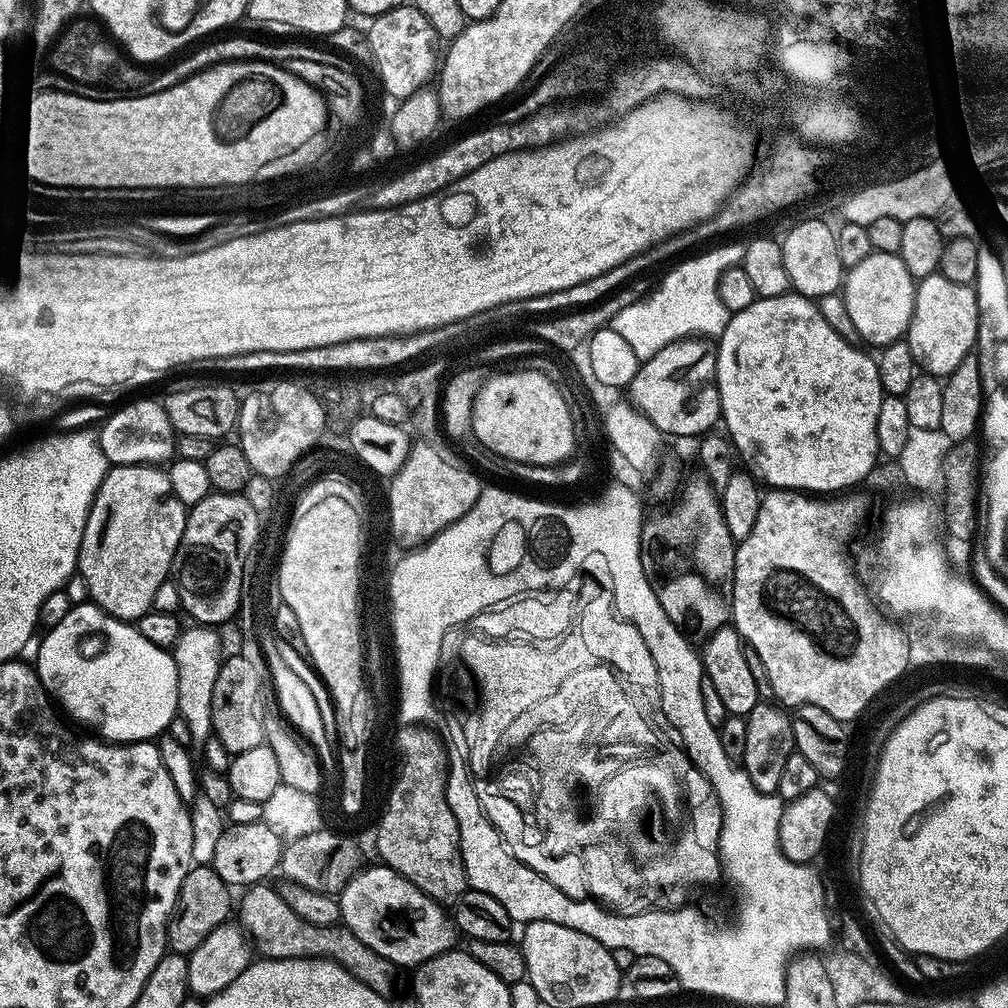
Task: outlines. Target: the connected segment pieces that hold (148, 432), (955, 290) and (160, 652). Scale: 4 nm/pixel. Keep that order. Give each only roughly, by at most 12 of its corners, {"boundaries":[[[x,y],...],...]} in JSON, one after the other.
{"boundaries":[[[136,400],[99,425],[104,457],[160,466],[177,455],[163,403]],[[972,284],[916,285],[906,339],[927,375],[946,378],[973,351]],[[91,602],[39,637],[49,697],[114,744],[178,716],[169,649]]]}

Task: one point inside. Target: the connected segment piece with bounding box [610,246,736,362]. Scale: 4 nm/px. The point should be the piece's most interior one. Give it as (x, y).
(686, 304)

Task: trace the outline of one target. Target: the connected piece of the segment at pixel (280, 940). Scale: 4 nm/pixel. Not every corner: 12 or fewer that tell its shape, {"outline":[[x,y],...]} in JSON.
{"outline":[[271,883],[239,897],[239,923],[269,960],[341,964],[392,998],[397,965],[339,923],[298,918]]}

